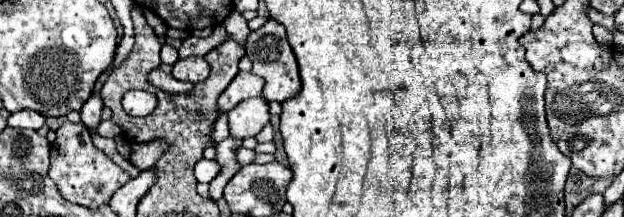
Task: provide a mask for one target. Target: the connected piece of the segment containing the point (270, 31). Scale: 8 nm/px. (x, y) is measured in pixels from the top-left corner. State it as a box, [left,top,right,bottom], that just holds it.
[245,19,301,101]

